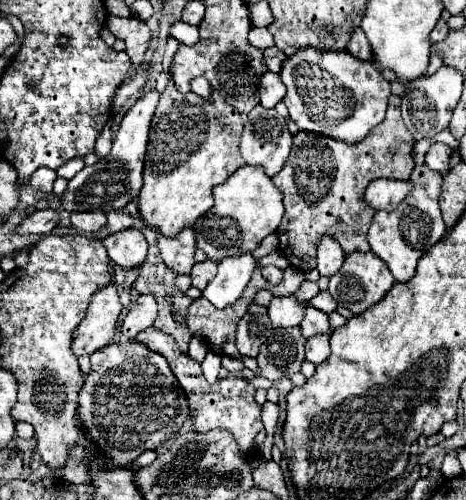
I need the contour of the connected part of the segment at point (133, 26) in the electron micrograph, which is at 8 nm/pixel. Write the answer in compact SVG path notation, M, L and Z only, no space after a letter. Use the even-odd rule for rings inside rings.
M110 16L108 22L106 22L108 30L126 42L126 54L130 56L130 70L126 72L124 80L132 78L136 74L136 70L140 68L140 64L144 62L144 56L146 56L146 50L148 50L148 44L152 40L152 32L150 28L146 26L144 20L140 18L118 18L118 16Z

